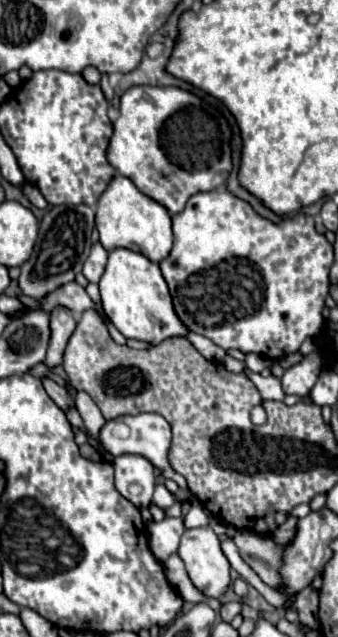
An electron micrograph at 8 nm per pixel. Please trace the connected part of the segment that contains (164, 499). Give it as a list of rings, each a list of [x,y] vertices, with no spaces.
[[[158,483],[156,491],[154,491],[154,497],[152,497],[152,503],[156,507],[160,507],[160,509],[168,509],[168,507],[174,505],[174,497],[172,497],[172,493],[162,483]]]

